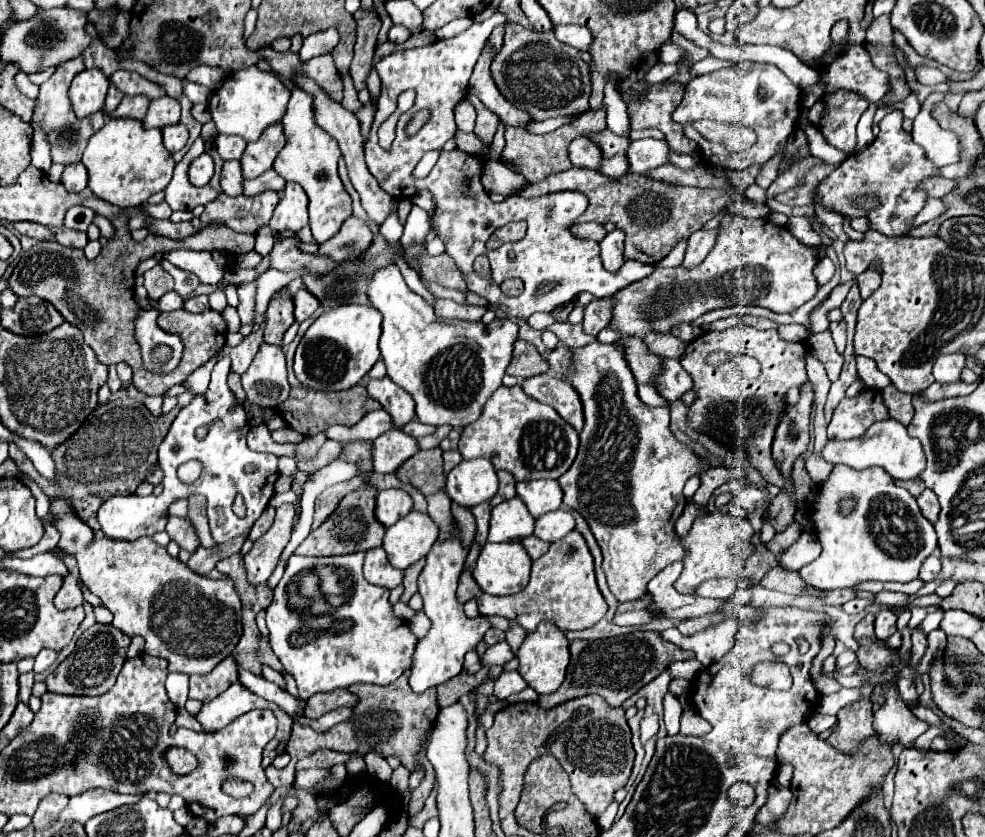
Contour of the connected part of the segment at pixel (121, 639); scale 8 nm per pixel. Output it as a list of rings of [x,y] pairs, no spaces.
[[[92,625],[88,631],[82,633],[82,637],[76,643],[74,653],[64,659],[58,669],[46,677],[46,689],[50,693],[62,693],[62,695],[102,695],[106,693],[114,683],[116,677],[126,661],[126,649],[130,645],[130,637],[122,635],[112,625]]]

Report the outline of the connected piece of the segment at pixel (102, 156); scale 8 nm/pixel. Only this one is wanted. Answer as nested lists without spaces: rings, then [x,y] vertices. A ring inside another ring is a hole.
[[[108,119],[88,141],[82,163],[88,169],[88,187],[92,193],[116,207],[138,207],[150,195],[164,191],[176,165],[162,143],[162,131],[142,129],[142,123],[134,119]]]

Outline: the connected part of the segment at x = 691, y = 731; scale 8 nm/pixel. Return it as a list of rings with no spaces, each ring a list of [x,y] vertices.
[[[688,709],[682,713],[682,727],[680,727],[680,733],[682,735],[706,735],[710,729],[710,725],[698,715],[698,711],[694,709]]]

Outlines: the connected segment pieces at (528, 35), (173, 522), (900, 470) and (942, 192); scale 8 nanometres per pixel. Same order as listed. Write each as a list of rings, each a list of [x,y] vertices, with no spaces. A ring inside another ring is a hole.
[[[506,23],[504,31],[504,45],[492,61],[492,77],[510,103],[528,111],[536,121],[590,109],[590,69],[582,61],[578,49],[558,41],[554,31],[538,33],[518,23]]]
[[[170,517],[168,525],[166,525],[166,533],[172,537],[172,541],[176,541],[178,545],[182,545],[188,551],[194,551],[194,545],[200,545],[192,525],[188,523],[188,519],[180,519],[180,517]]]
[[[886,419],[880,423],[874,423],[864,437],[860,439],[850,439],[850,441],[834,441],[830,439],[824,449],[822,449],[822,457],[836,465],[836,463],[844,463],[852,469],[866,469],[866,467],[882,467],[888,475],[892,475],[894,479],[916,479],[918,473],[926,467],[926,459],[922,453],[922,445],[918,439],[912,439],[906,433],[906,427],[902,423],[898,423],[896,419]]]
[[[944,177],[928,178],[924,180],[922,190],[930,193],[932,198],[941,199],[956,187],[956,183],[956,180]]]

